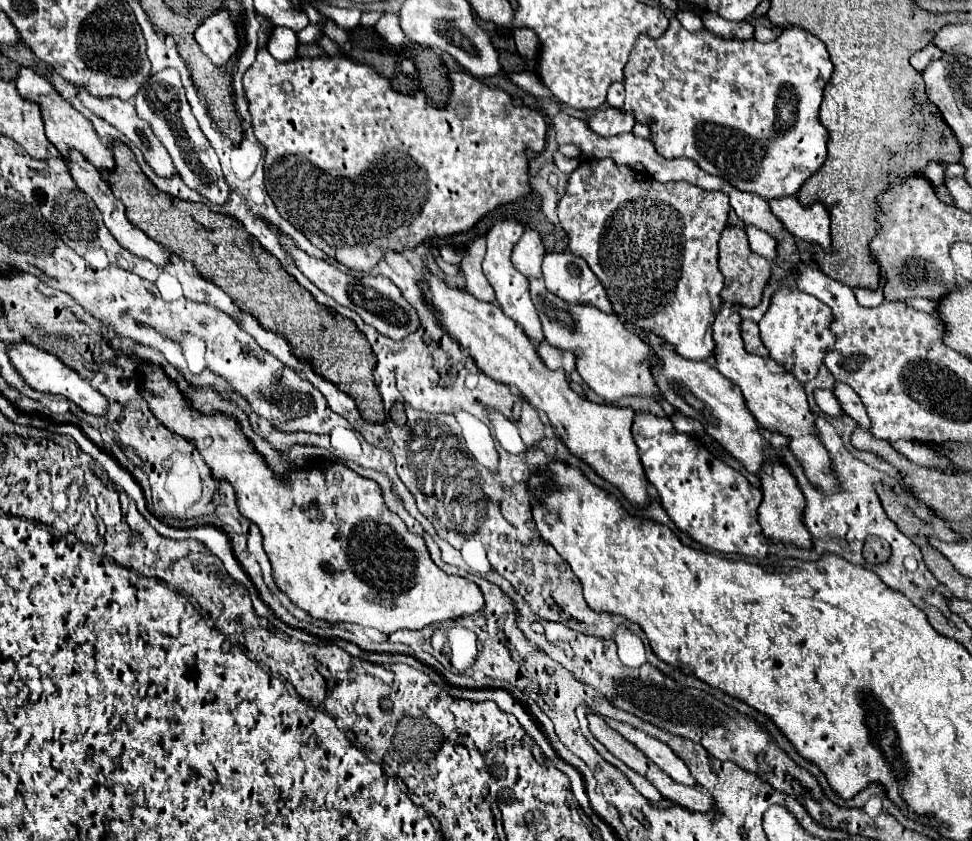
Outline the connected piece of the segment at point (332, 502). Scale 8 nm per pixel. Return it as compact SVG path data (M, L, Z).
M141 362L139 368L141 396L149 404L149 410L165 428L187 438L199 450L215 480L225 480L235 488L239 512L251 520L265 538L265 552L273 566L275 584L311 618L329 624L349 622L391 634L397 630L423 630L425 626L441 624L449 618L471 616L485 610L481 588L467 578L449 576L435 566L423 536L409 532L405 522L385 506L383 492L375 480L359 476L341 462L325 462L325 466L311 462L305 468L287 470L285 476L279 478L233 416L195 410L193 402L183 396L161 366Z

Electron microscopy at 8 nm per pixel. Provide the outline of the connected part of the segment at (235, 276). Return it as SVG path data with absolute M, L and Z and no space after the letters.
M119 140L111 142L115 170L107 172L113 194L125 204L127 218L163 248L191 262L197 272L227 292L241 310L259 318L267 330L281 332L299 358L311 360L317 374L333 382L339 390L355 398L359 412L369 422L385 422L381 394L373 380L375 354L365 334L349 318L315 302L315 298L281 268L281 262L269 254L257 238L245 232L245 226L229 216L209 210L205 204L173 198L157 190L141 172L131 148Z

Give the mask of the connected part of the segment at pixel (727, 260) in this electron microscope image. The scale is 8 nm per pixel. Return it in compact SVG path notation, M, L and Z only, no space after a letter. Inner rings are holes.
M727 226L719 240L719 270L725 276L725 288L721 290L721 298L727 304L741 304L741 306L757 306L761 302L761 294L765 284L771 278L771 266L765 258L753 254L749 250L745 228Z

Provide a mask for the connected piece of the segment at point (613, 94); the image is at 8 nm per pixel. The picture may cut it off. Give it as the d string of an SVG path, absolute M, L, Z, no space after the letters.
M621 82L611 84L609 94L607 94L607 104L609 104L609 106L613 106L613 108L621 108L623 100L625 100L625 90L623 90L623 84L621 84Z

